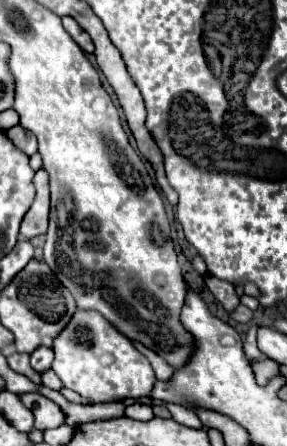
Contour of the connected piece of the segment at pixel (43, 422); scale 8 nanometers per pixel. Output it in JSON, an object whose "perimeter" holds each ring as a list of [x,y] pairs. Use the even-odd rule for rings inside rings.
{"perimeter":[[[22,394],[20,400],[32,410],[34,414],[34,428],[38,430],[48,430],[48,428],[58,428],[66,422],[64,412],[60,410],[60,406],[40,394]]]}

